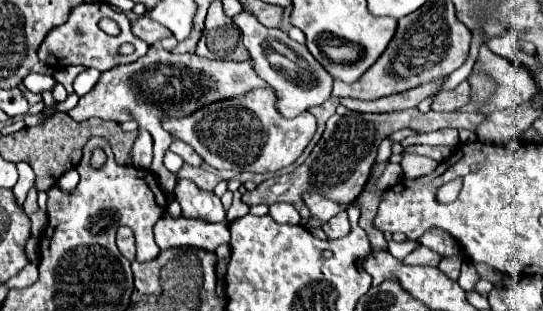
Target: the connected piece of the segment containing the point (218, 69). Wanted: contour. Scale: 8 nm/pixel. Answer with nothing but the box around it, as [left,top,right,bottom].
[67,46,269,196]

